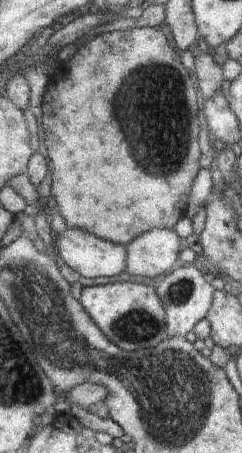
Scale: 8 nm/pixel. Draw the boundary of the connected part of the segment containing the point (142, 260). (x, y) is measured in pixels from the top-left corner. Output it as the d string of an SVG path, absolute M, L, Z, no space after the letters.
M151 228L151 230L147 230L147 233L139 234L136 240L125 247L127 250L126 273L143 276L143 278L157 278L159 274L171 270L173 264L177 262L179 244L181 244L181 240L177 238L177 234L173 230Z

